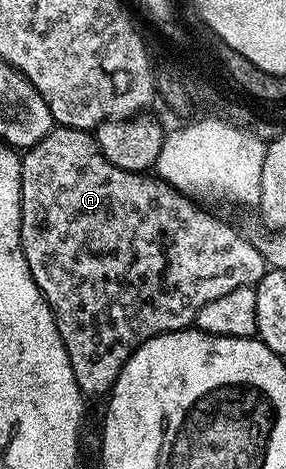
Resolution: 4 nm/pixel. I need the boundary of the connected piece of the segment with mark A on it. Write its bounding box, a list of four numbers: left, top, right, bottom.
[21,126,268,396]

